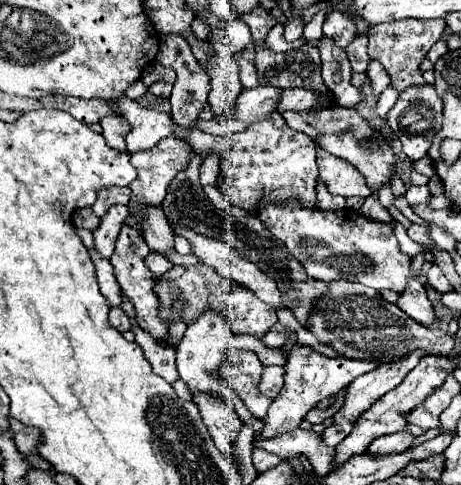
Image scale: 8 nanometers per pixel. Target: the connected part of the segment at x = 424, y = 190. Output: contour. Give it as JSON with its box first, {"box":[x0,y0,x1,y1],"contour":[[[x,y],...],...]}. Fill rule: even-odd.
{"box":[406,185,430,205],"contour":[[[410,185],[408,187],[408,193],[406,193],[406,199],[410,205],[418,205],[418,203],[426,203],[430,199],[430,191],[428,191],[428,185]]]}

